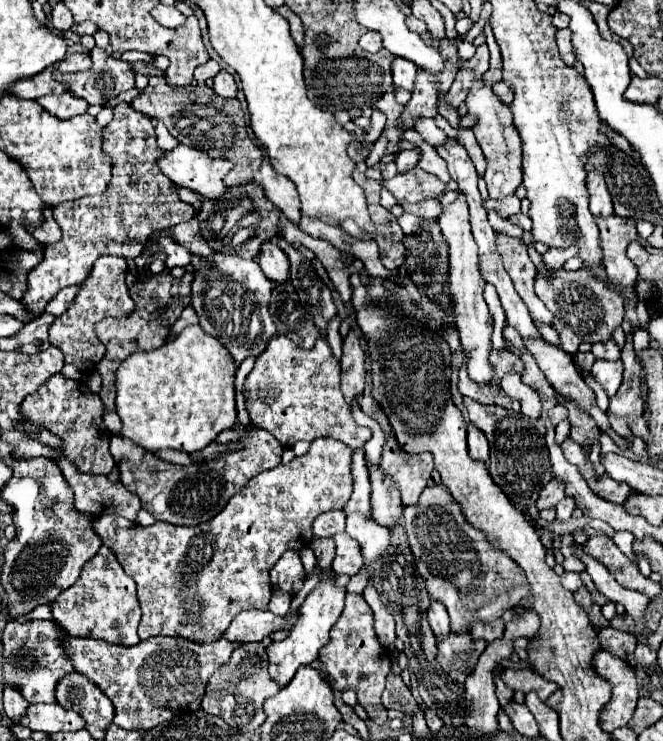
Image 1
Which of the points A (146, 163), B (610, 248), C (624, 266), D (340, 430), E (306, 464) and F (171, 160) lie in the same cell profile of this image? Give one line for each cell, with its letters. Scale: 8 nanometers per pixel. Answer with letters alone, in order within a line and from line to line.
A
B C
D
E
F

